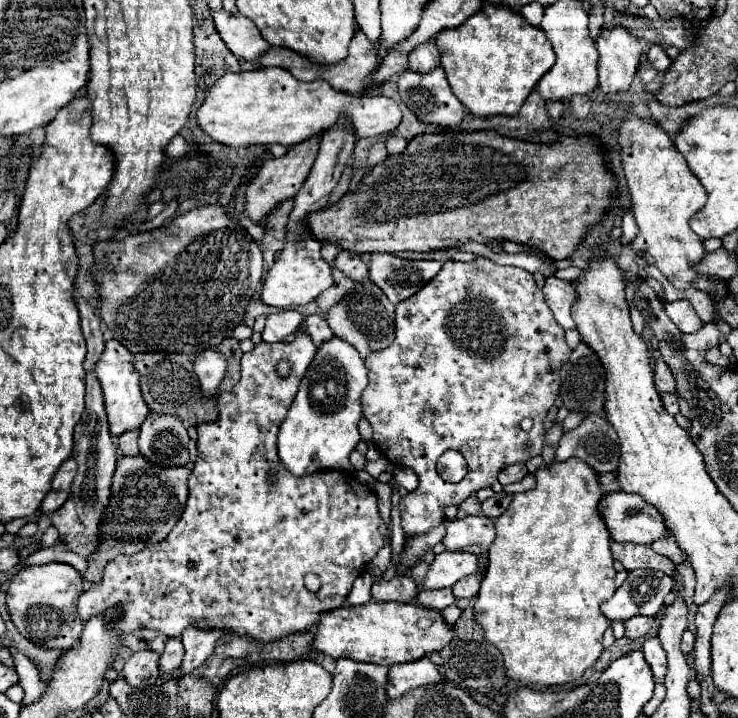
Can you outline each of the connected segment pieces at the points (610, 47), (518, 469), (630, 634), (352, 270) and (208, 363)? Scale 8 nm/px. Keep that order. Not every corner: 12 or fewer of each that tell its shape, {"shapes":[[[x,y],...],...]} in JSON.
{"shapes":[[[621,24],[597,38],[599,88],[629,90],[643,44]],[[525,464],[507,466],[499,474],[499,482],[513,484],[527,474]],[[633,616],[625,622],[627,640],[643,640],[653,616]],[[341,250],[333,266],[351,280],[369,276],[359,254]],[[219,352],[195,358],[201,392],[213,394],[225,374]]]}

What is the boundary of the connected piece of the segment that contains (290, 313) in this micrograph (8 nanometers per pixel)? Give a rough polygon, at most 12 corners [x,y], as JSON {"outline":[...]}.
{"outline":[[297,310],[267,316],[265,342],[281,342],[303,316]]}

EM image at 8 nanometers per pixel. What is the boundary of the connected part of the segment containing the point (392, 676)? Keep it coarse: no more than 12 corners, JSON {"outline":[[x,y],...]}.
{"outline":[[425,656],[389,668],[387,696],[449,682]]}

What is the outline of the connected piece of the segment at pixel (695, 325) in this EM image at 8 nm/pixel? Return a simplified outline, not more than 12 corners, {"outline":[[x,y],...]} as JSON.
{"outline":[[687,300],[665,304],[665,314],[683,334],[703,322]]}

